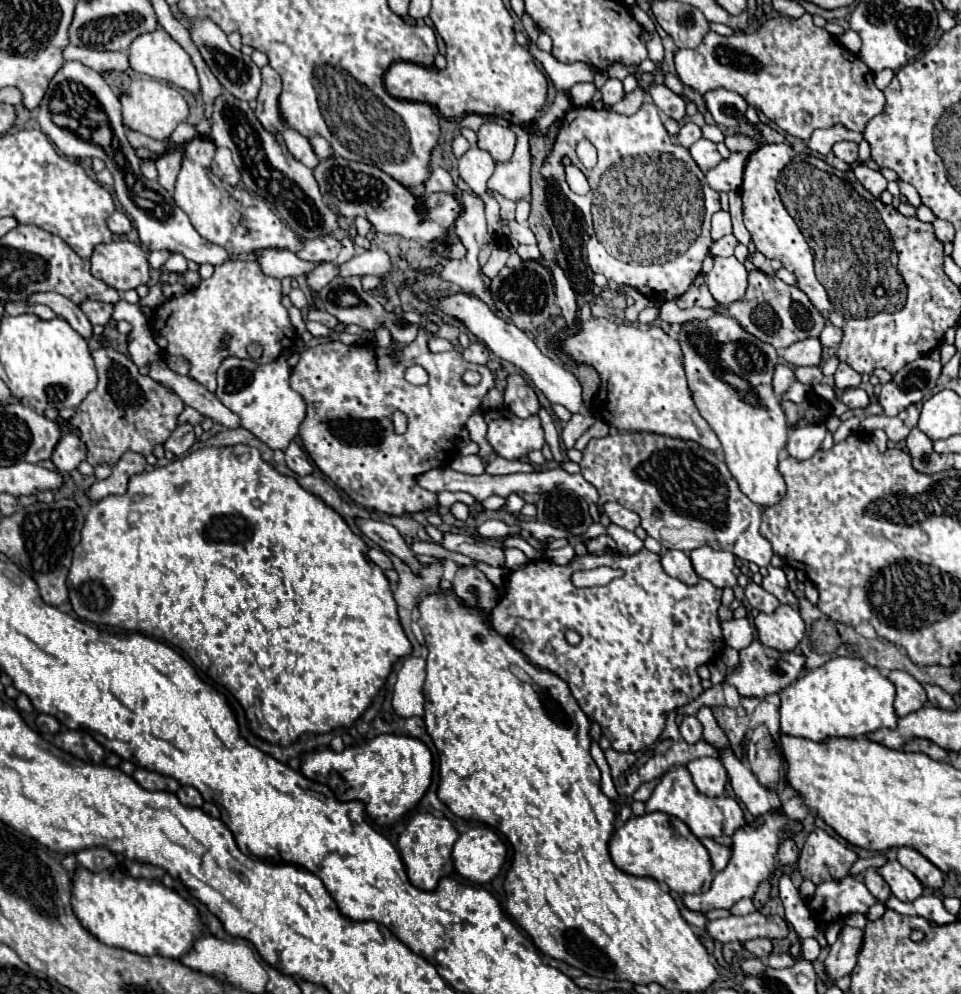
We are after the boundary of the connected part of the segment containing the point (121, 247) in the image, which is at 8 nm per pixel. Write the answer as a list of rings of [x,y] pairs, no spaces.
[[[129,240],[99,244],[91,256],[91,274],[119,292],[149,282],[147,254]]]

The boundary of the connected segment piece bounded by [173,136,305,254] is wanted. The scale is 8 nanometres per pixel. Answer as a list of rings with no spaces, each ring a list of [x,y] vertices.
[[[197,136],[179,148],[183,150],[183,164],[177,176],[173,198],[205,240],[219,244],[233,254],[251,252],[257,248],[285,248],[291,252],[299,252],[303,248],[305,240],[283,224],[263,200],[257,200],[245,192],[245,188],[225,184],[211,174],[209,164],[213,160],[215,146],[209,138]]]

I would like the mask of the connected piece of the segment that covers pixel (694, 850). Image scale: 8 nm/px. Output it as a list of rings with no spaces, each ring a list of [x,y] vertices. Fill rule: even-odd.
[[[663,812],[631,816],[621,828],[615,830],[609,842],[609,852],[619,870],[665,882],[677,894],[705,892],[713,880],[713,866],[705,846],[691,834],[685,822]]]

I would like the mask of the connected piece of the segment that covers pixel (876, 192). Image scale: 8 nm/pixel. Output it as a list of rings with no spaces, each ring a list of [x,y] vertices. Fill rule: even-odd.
[[[859,164],[859,166],[853,170],[853,174],[855,174],[857,180],[859,180],[873,196],[877,196],[877,198],[887,190],[887,180],[885,180],[877,170],[867,168],[865,164]]]

